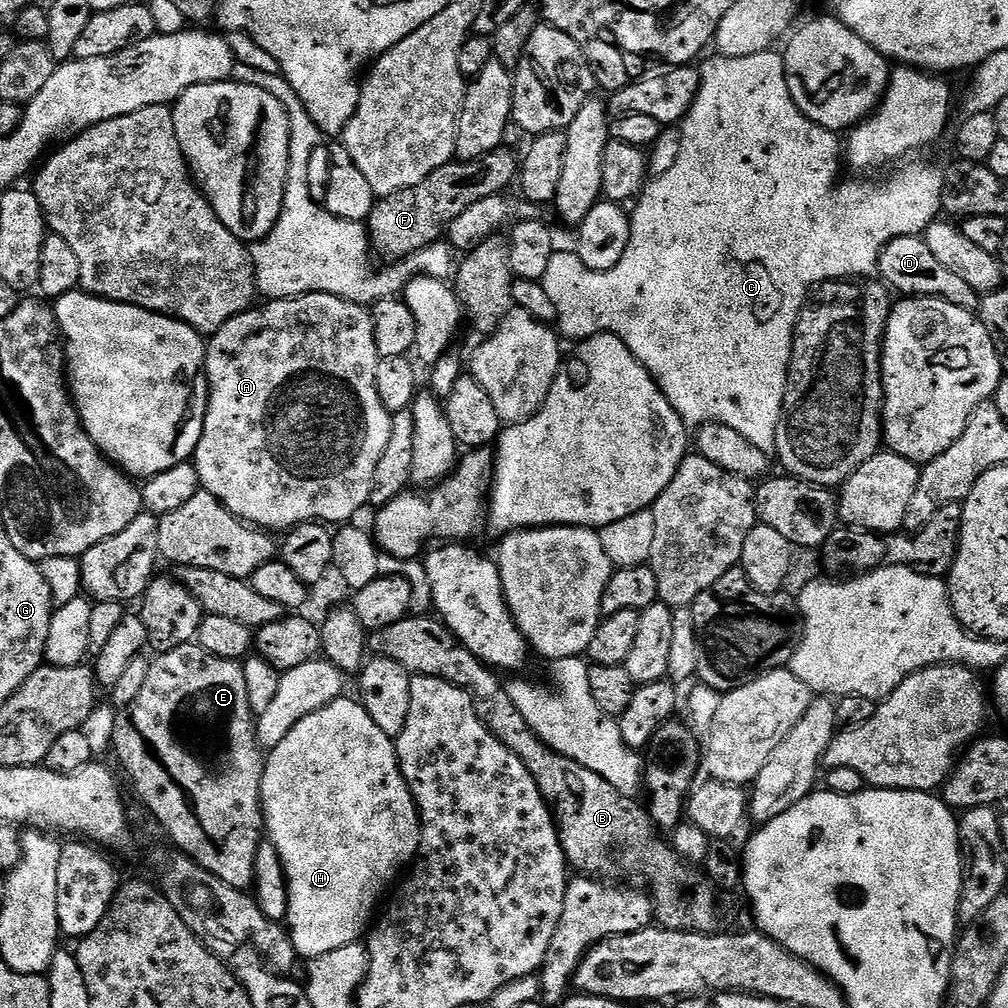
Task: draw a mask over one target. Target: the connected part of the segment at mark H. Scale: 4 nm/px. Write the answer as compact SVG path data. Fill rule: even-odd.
M341 698L330 702L326 706L322 706L322 710L314 710L314 714L302 718L302 722L298 722L298 726L294 726L294 730L290 730L290 734L286 734L286 738L282 738L282 742L278 742L278 746L267 753L264 762L264 777L260 787L260 804L264 808L266 836L278 850L278 858L282 858L282 866L288 879L286 931L292 940L297 957L304 959L305 956L305 961L308 962L317 960L322 954L342 950L342 946L357 943L369 931L370 925L385 899L384 891L388 887L391 889L397 883L401 873L417 859L420 850L420 812L416 809L416 803L411 790L408 789L407 782L404 781L404 775L396 757L393 737L382 734L382 730L378 730L374 718L370 718L370 714L366 714L359 699L348 699Z

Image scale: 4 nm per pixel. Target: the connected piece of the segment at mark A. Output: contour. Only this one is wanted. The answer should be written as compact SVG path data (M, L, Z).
M311 292L289 300L270 300L230 318L226 326L211 333L206 344L208 409L202 413L204 429L194 457L201 489L214 494L214 498L218 498L218 502L222 502L226 510L233 512L245 524L261 530L273 530L272 528L291 530L312 521L323 522L328 526L351 521L348 519L360 507L368 504L374 482L374 470L378 470L382 450L386 450L386 442L390 442L392 413L386 410L386 406L382 406L382 398L378 398L378 386L374 382L379 361L380 356L374 346L371 311L363 304L355 304L337 296Z

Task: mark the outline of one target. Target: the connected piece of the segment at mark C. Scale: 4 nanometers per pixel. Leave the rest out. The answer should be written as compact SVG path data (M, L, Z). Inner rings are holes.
M769 50L740 59L730 59L719 54L713 57L713 60L699 65L700 90L679 129L681 144L676 152L676 161L657 180L652 178L645 183L644 191L635 201L636 209L631 209L630 246L626 246L622 262L605 272L595 272L585 266L575 251L556 250L550 258L550 266L546 266L542 283L546 295L554 302L555 323L561 337L569 336L572 342L579 342L589 340L592 336L600 336L603 332L617 336L630 350L630 354L634 354L634 358L638 358L638 362L642 362L644 369L656 379L662 394L684 419L685 425L725 424L730 426L730 430L738 430L738 434L742 434L746 442L758 446L758 450L772 454L776 451L776 435L784 409L784 391L788 389L792 339L796 333L800 312L808 303L810 293L829 280L875 277L882 250L890 242L894 242L894 238L923 236L924 231L942 212L944 172L932 164L905 163L900 166L905 168L897 167L897 172L881 184L859 184L856 180L849 184L839 184L836 179L840 176L840 160L842 164L841 137L839 140L836 137L839 135L833 129L823 128L821 124L802 114L790 94L783 55L779 51Z

